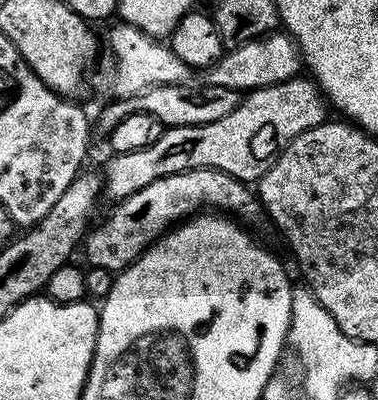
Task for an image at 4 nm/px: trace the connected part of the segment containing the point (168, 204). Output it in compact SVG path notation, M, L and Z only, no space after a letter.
M194 169L153 179L153 183L141 187L141 191L118 202L114 206L115 210L96 229L94 226L86 234L85 249L87 245L88 261L86 264L91 267L122 271L133 264L146 249L150 249L168 229L208 207L215 211L238 215L240 218L251 217L255 212L260 212L261 206L256 194L252 190L250 193L247 189L250 188L244 182L216 169Z

